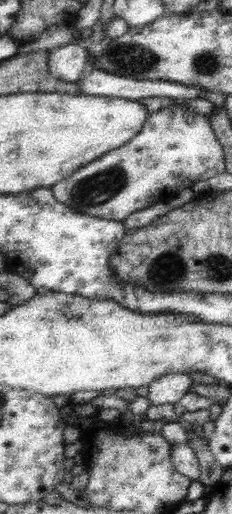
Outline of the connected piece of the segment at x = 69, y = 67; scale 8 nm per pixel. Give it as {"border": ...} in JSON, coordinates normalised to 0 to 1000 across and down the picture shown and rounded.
{"border":[[[310,76],[284,89],[220,95],[207,105],[216,144],[276,160],[336,161],[371,142],[362,125],[392,113],[336,76]]]}

